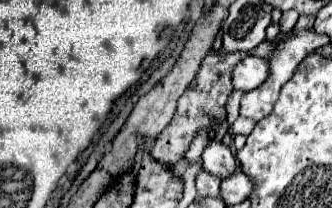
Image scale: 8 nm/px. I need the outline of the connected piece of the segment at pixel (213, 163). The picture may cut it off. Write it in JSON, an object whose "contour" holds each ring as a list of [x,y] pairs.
{"contour":[[[210,139],[202,153],[202,167],[204,171],[218,175],[220,179],[228,177],[236,169],[236,157],[232,155],[230,147],[226,147],[222,141]]]}

